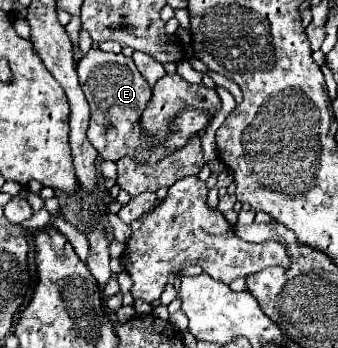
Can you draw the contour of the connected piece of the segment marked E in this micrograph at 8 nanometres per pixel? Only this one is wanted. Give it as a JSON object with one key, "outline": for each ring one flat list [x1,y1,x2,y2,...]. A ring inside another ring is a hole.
{"outline":[[91,48,77,64,77,76,81,90,91,108,91,122,87,130,89,142,99,152,101,160,117,162,123,156,135,158,139,164,157,164,171,152,183,148,201,128,207,124,207,114,203,110,183,110,177,114,175,122,171,122,171,134,167,142,155,142,151,136,143,134,141,114,151,100,151,86,141,76,131,58,123,54,107,54,99,48]]}

